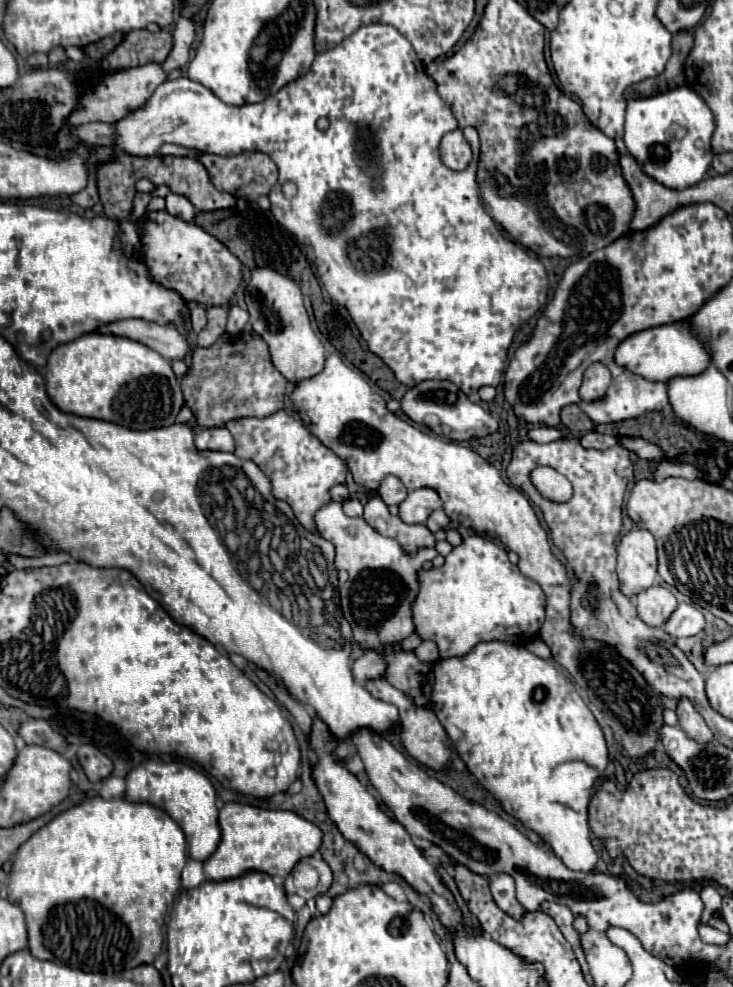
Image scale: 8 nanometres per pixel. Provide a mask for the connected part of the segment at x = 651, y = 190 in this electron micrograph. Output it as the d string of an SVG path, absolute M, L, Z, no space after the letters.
M621 156L619 164L637 202L631 230L647 230L679 208L679 190L671 190L647 176L631 156Z

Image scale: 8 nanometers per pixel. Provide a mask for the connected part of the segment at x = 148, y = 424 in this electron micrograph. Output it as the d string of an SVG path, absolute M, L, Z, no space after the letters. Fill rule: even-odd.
M89 332L57 346L49 356L45 382L47 394L59 410L101 418L131 430L169 426L183 406L181 384L171 364L145 344L115 334ZM117 394L119 402L113 402Z

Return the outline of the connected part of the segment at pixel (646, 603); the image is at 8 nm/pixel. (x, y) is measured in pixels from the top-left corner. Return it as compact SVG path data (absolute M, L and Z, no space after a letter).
M651 586L635 596L639 618L649 626L663 626L669 614L677 608L675 596L663 586Z

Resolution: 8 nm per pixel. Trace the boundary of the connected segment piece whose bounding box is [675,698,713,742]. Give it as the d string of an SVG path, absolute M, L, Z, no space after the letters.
M681 698L675 712L677 712L677 718L679 718L679 726L685 730L685 734L689 738L693 738L697 742L713 740L713 734L711 734L709 726L701 718L701 714L697 714L697 710L689 702L689 698Z

